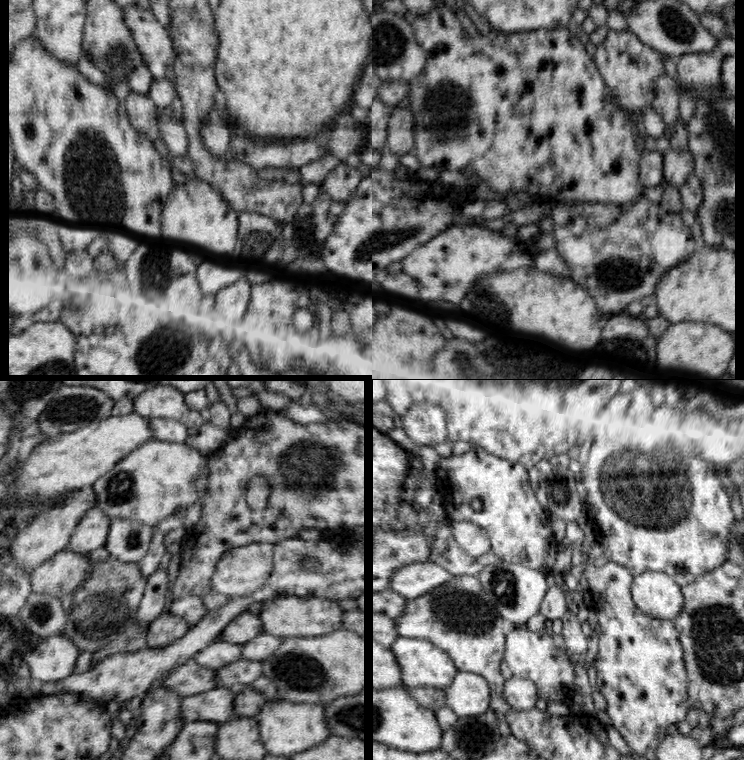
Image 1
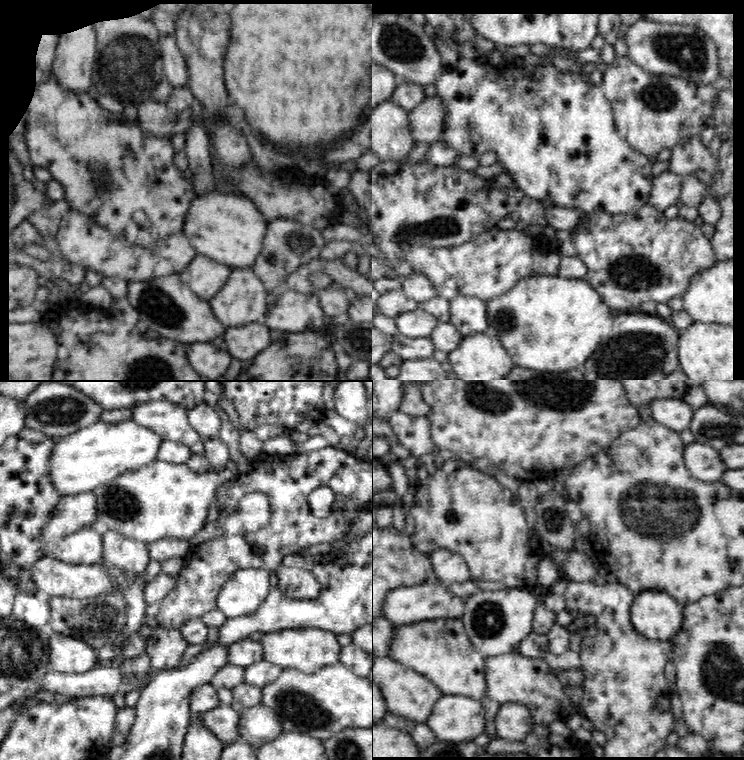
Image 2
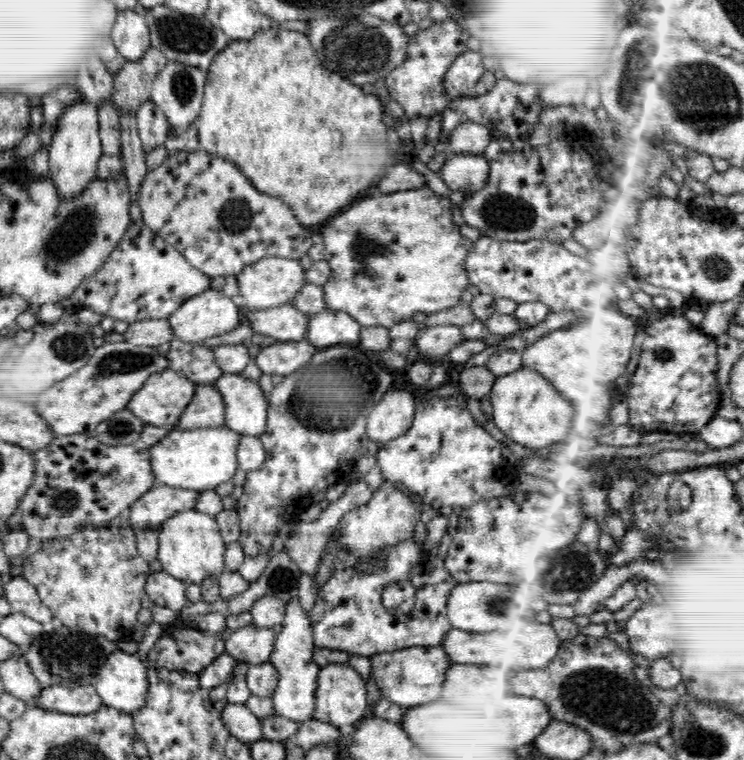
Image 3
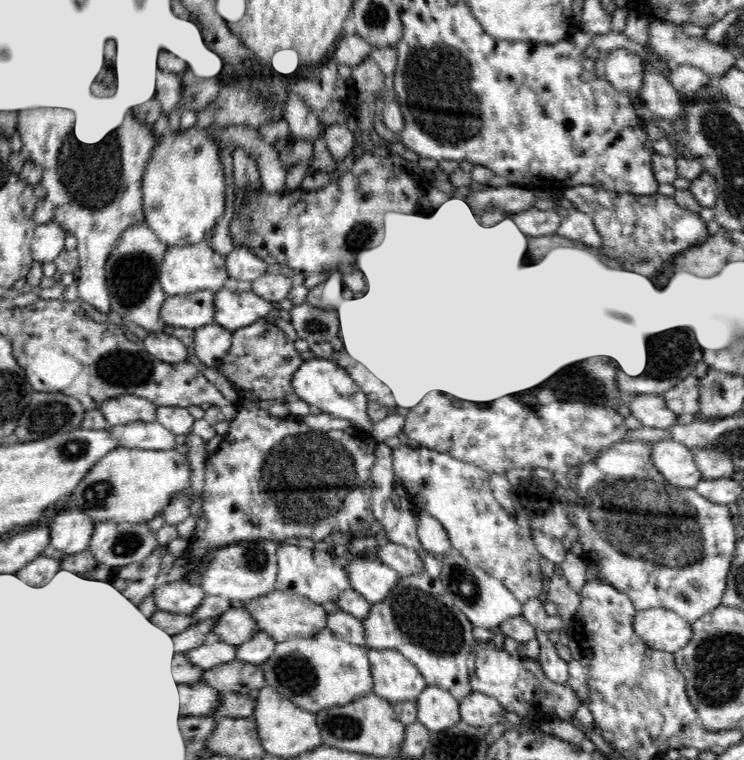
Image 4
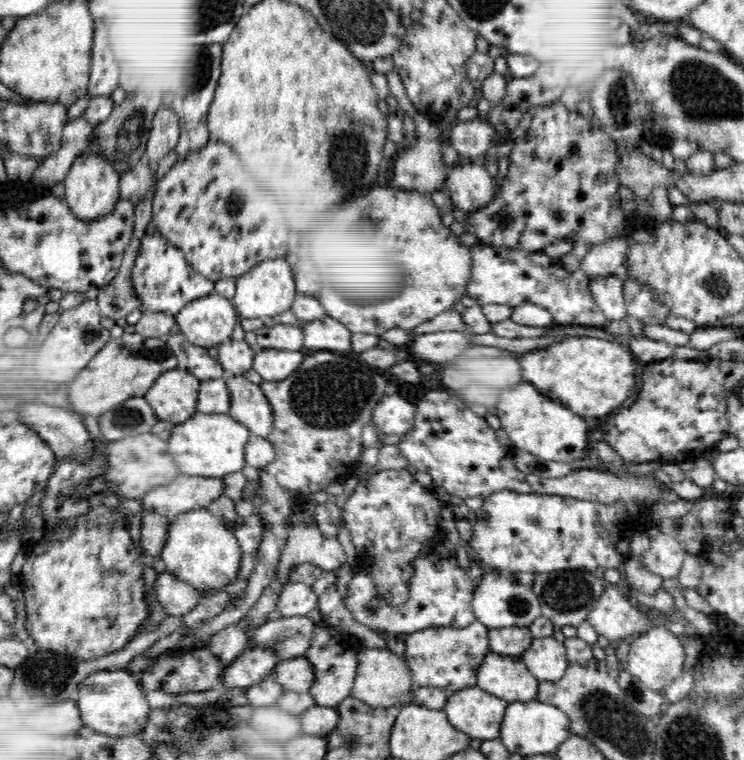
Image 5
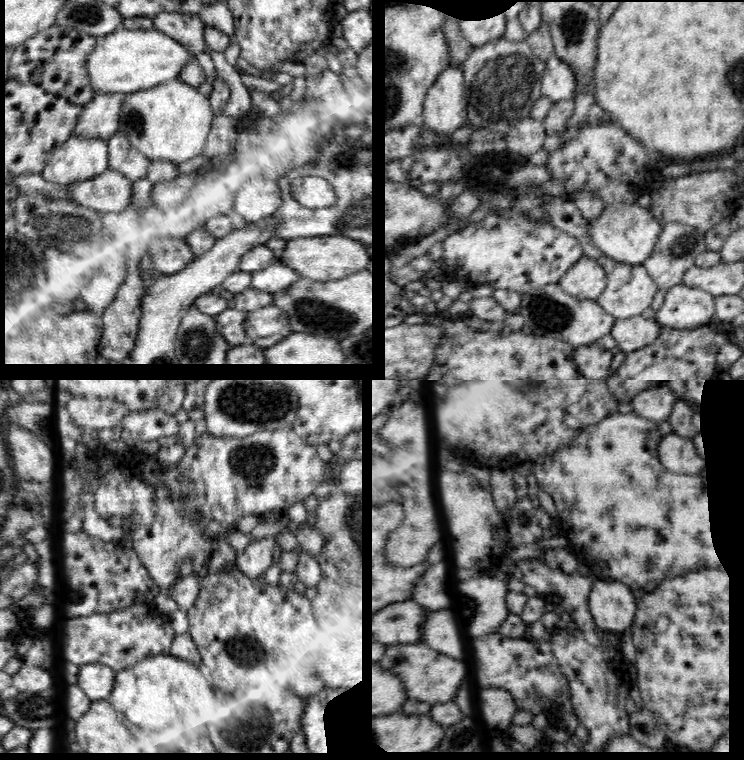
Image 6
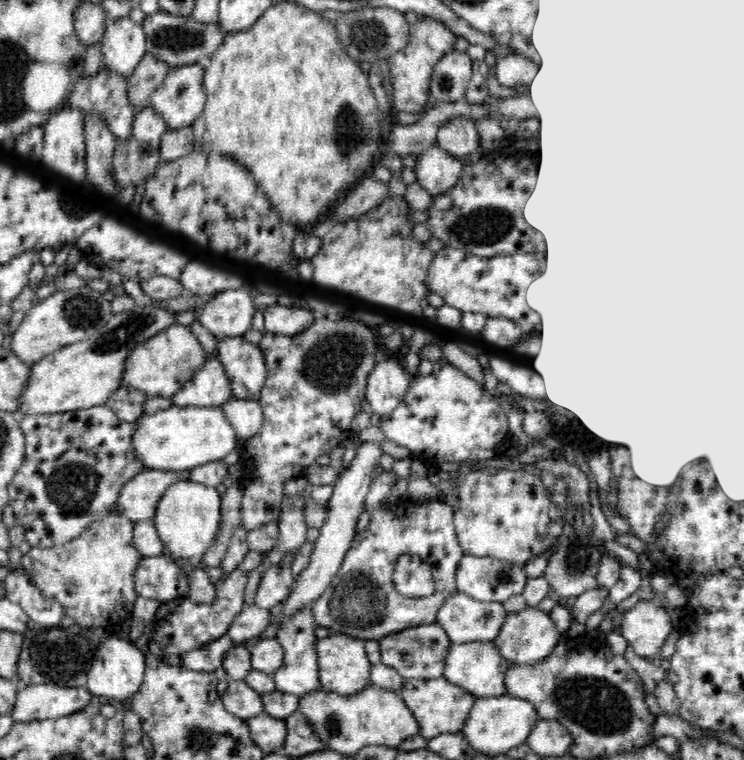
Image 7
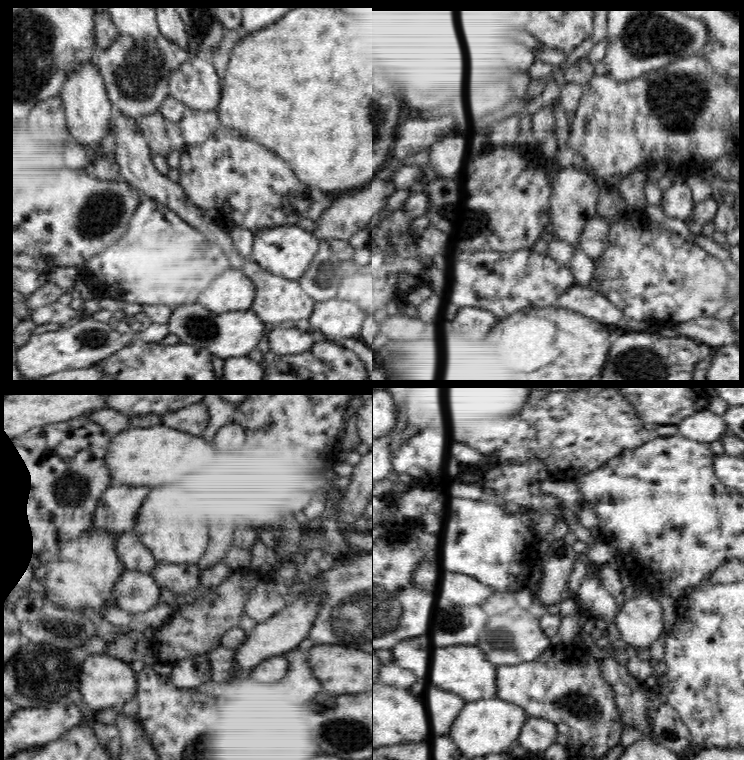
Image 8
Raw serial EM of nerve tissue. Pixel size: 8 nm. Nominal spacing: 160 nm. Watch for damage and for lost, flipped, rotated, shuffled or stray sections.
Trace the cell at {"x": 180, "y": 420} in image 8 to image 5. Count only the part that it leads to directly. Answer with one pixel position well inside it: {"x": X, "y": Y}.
{"x": 215, "y": 395}

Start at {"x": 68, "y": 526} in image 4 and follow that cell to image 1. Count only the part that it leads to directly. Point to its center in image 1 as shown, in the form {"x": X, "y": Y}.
{"x": 92, "y": 532}

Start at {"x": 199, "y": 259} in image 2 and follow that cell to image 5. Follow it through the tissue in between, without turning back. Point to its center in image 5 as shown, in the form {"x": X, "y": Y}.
{"x": 208, "y": 323}

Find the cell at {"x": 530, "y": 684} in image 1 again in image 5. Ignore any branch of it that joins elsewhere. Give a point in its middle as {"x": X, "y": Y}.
{"x": 582, "y": 758}

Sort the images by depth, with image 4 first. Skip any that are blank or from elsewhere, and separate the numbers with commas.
4, 1, 2, 6, 8, 7, 3, 5

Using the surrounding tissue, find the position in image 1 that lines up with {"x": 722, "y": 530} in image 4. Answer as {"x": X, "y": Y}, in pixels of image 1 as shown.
{"x": 703, "y": 484}

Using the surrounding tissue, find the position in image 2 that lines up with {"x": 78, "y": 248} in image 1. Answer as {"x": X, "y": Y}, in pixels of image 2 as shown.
{"x": 69, "y": 257}

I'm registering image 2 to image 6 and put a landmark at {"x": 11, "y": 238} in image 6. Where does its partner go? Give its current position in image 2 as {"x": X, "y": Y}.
{"x": 30, "y": 630}

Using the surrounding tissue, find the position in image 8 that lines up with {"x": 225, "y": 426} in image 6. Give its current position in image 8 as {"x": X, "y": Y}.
{"x": 637, "y": 54}

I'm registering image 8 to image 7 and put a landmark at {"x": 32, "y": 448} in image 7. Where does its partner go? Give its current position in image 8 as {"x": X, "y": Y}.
{"x": 32, "y": 456}

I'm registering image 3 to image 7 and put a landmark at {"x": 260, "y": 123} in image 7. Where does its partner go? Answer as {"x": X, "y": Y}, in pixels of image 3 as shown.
{"x": 256, "y": 125}

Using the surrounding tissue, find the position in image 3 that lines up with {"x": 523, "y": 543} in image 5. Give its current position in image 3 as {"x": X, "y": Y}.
{"x": 511, "y": 552}

